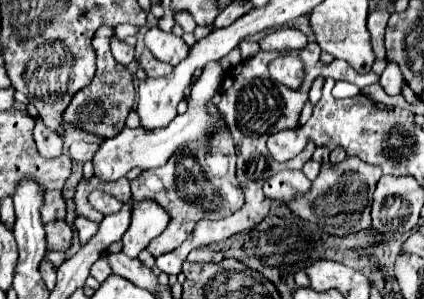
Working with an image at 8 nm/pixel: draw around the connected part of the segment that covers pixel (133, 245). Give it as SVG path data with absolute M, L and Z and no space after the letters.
M132 200L132 220L122 238L122 252L130 258L136 258L150 240L154 240L168 226L170 216L154 200Z

